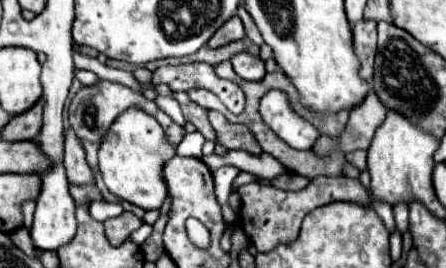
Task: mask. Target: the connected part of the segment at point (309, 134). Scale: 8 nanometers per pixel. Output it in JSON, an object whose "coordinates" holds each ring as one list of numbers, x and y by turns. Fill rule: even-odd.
{"coordinates":[[271,91,261,99,259,113,263,121,291,147,295,149,311,149,317,141,319,133,309,121,303,121,295,111,287,105,287,95,283,91]]}

